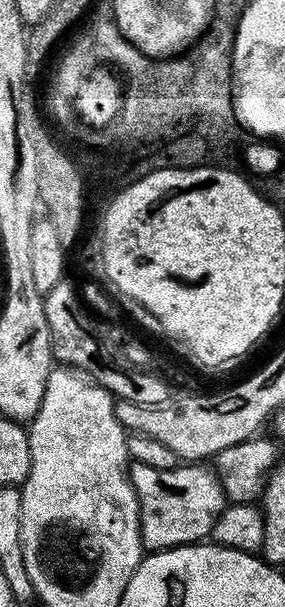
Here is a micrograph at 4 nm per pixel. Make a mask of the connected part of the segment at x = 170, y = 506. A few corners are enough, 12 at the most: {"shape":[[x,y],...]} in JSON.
{"shape":[[129,463],[145,549],[212,535],[226,507],[211,467]]}

